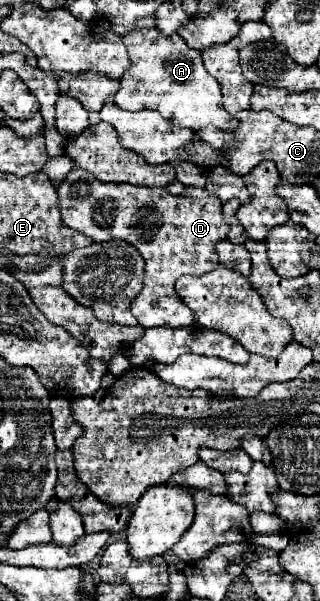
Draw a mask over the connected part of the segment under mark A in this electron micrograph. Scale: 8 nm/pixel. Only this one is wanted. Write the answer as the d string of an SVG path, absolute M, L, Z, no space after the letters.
M140 29L128 33L124 37L124 45L128 49L130 69L124 73L120 89L114 95L114 101L120 109L154 109L160 111L160 115L170 123L188 129L202 129L206 125L232 129L238 125L238 121L228 111L224 111L220 85L204 69L200 51L190 49L182 37L166 37L156 29Z

